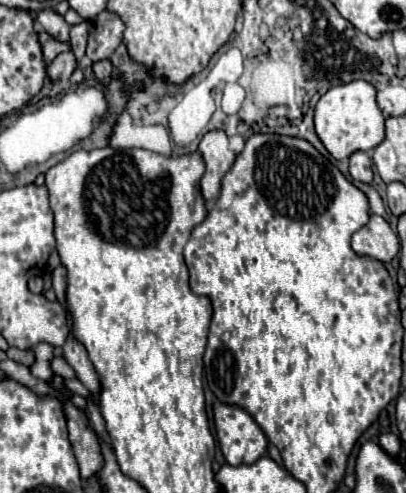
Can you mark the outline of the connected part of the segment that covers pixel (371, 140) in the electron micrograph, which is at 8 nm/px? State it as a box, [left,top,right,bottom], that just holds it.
[315,80,383,160]

